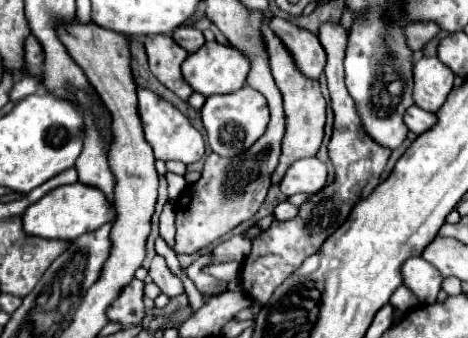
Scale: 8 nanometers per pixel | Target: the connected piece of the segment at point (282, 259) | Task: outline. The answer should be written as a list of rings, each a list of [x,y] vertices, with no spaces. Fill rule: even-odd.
[[[324,23],[320,27],[318,39],[326,51],[324,75],[328,79],[330,103],[334,111],[334,131],[328,143],[328,157],[334,165],[334,181],[324,189],[320,189],[318,193],[314,193],[312,197],[308,197],[300,205],[300,211],[294,219],[272,221],[272,225],[266,231],[262,231],[256,239],[252,239],[252,251],[242,263],[242,289],[252,301],[258,301],[262,305],[266,305],[274,289],[282,285],[284,279],[292,275],[304,263],[306,257],[316,253],[322,247],[322,243],[346,221],[352,207],[362,199],[362,193],[370,193],[376,187],[378,177],[390,157],[388,149],[372,143],[372,139],[364,135],[352,97],[346,91],[344,65],[342,65],[346,43],[348,43],[346,31],[340,25]]]

